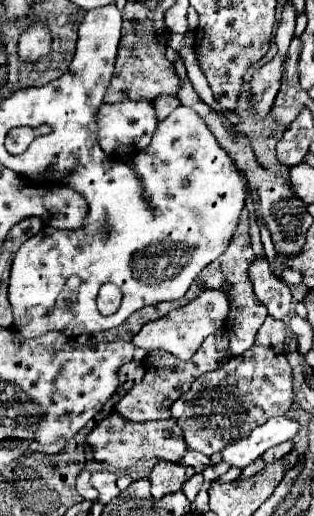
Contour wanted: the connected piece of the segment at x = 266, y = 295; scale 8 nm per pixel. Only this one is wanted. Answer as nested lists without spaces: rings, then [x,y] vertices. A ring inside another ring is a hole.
[[[257,258],[251,264],[249,274],[253,280],[255,294],[267,306],[269,316],[273,316],[277,320],[285,320],[291,312],[291,290],[289,290],[289,286],[283,284],[281,278],[277,278],[275,274],[269,272],[265,258]]]

